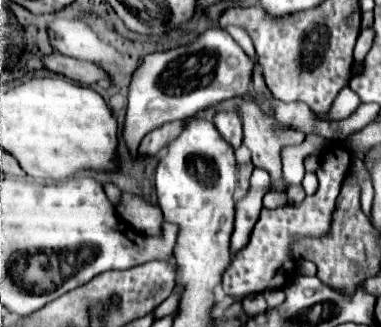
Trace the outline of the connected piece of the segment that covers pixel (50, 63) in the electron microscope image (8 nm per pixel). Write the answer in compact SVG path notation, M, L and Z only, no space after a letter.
M50 54L44 58L44 66L52 72L58 72L70 80L76 80L80 84L98 84L102 80L110 80L110 76L96 64L92 62L84 62L84 60L76 60L70 56L62 56L62 54Z

